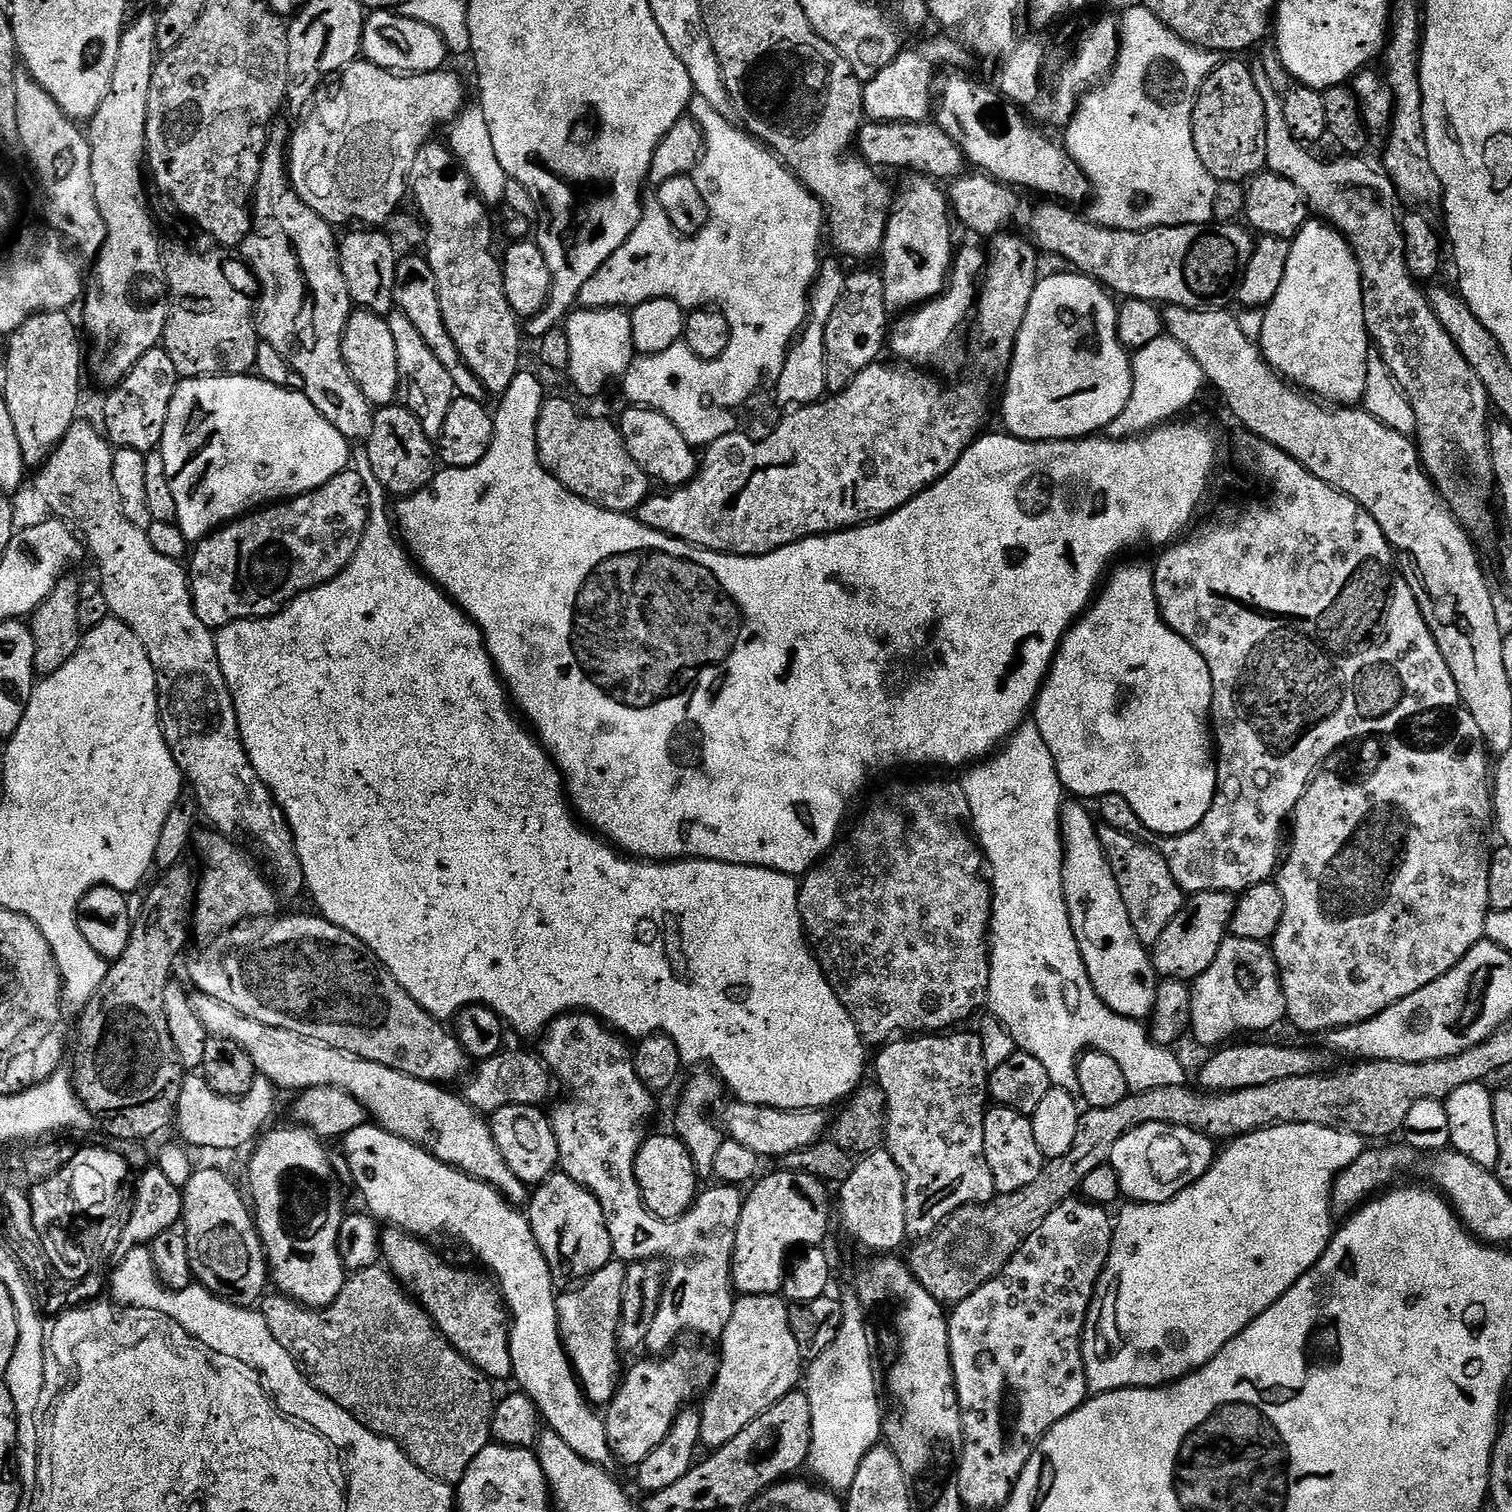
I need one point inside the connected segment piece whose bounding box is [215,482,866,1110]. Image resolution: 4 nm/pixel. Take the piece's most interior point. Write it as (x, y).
(431, 824)

